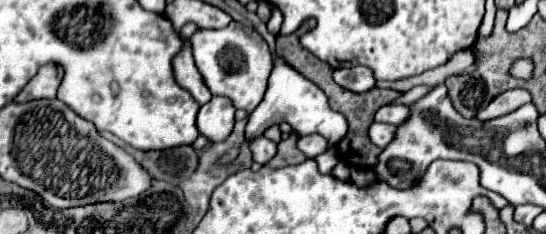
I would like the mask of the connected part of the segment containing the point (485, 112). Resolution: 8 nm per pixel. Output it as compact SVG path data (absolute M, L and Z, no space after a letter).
M510 89L510 91L504 91L502 95L498 95L488 107L480 109L476 117L482 121L494 119L498 115L506 115L506 113L522 107L528 101L530 101L530 93L526 89Z

